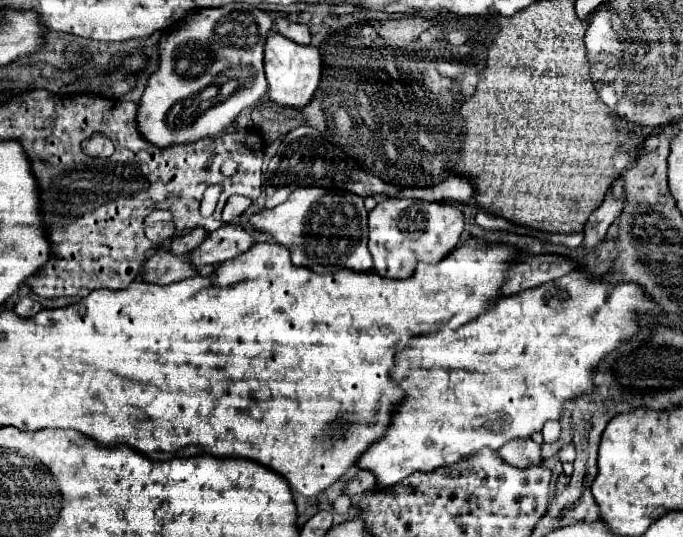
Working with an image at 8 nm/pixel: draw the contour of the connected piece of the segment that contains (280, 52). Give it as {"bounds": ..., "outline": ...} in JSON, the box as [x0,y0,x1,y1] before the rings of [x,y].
{"bounds":[265,34,323,110],"outline":[[[271,34],[265,44],[265,76],[269,82],[269,98],[285,108],[295,108],[301,110],[307,106],[315,92],[321,86],[321,76],[323,76],[323,62],[321,54],[315,46],[303,46],[297,44],[281,34]]]}

